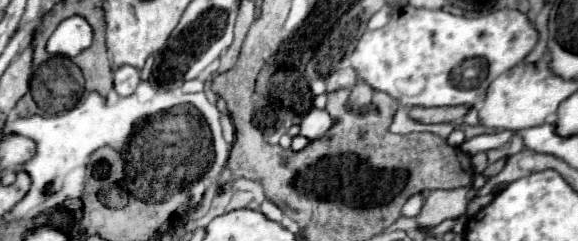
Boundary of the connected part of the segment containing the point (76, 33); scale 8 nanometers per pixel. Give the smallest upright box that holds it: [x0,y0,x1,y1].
[45,16,91,58]

